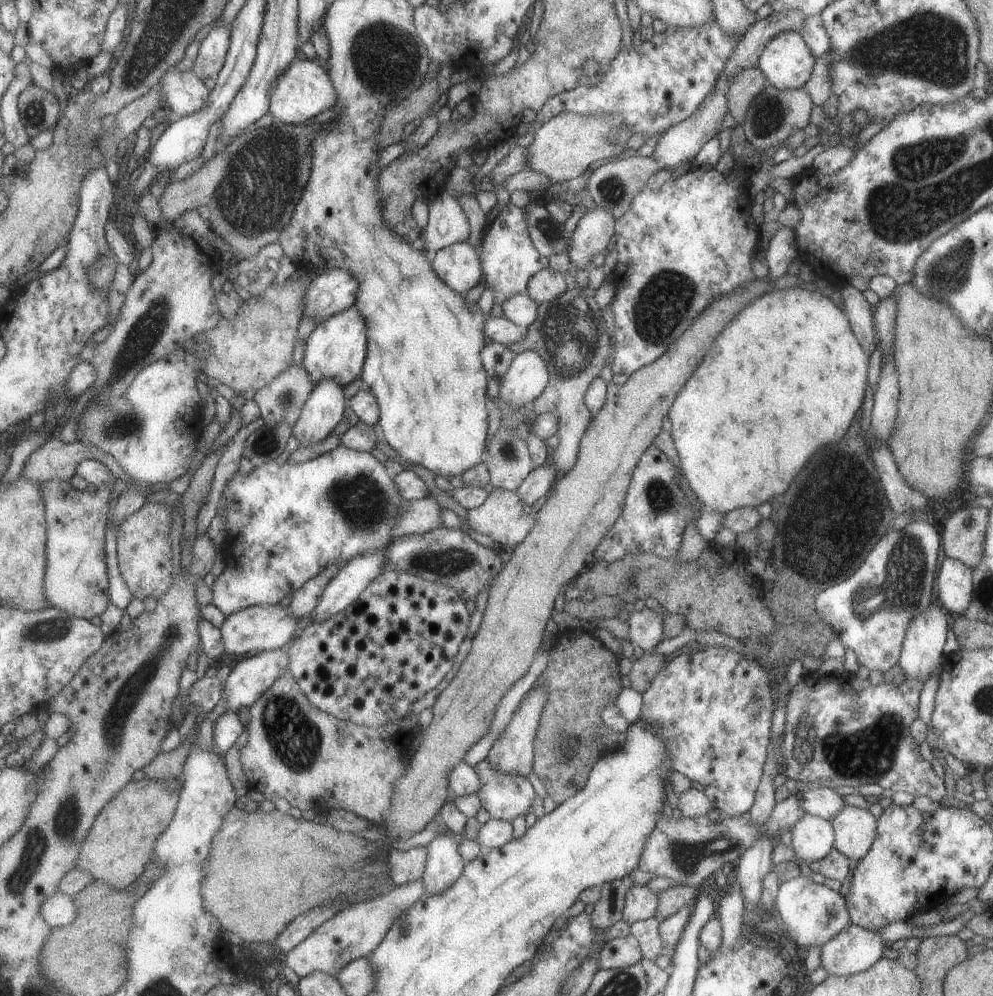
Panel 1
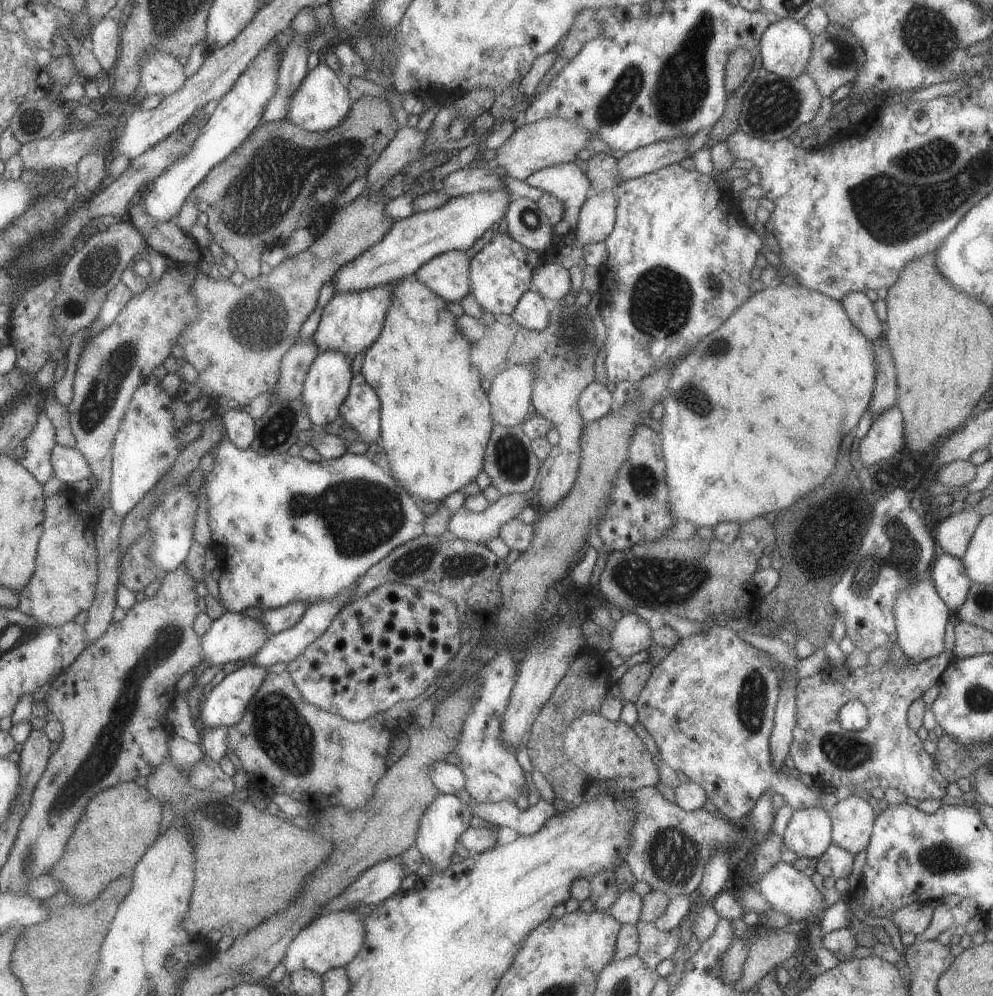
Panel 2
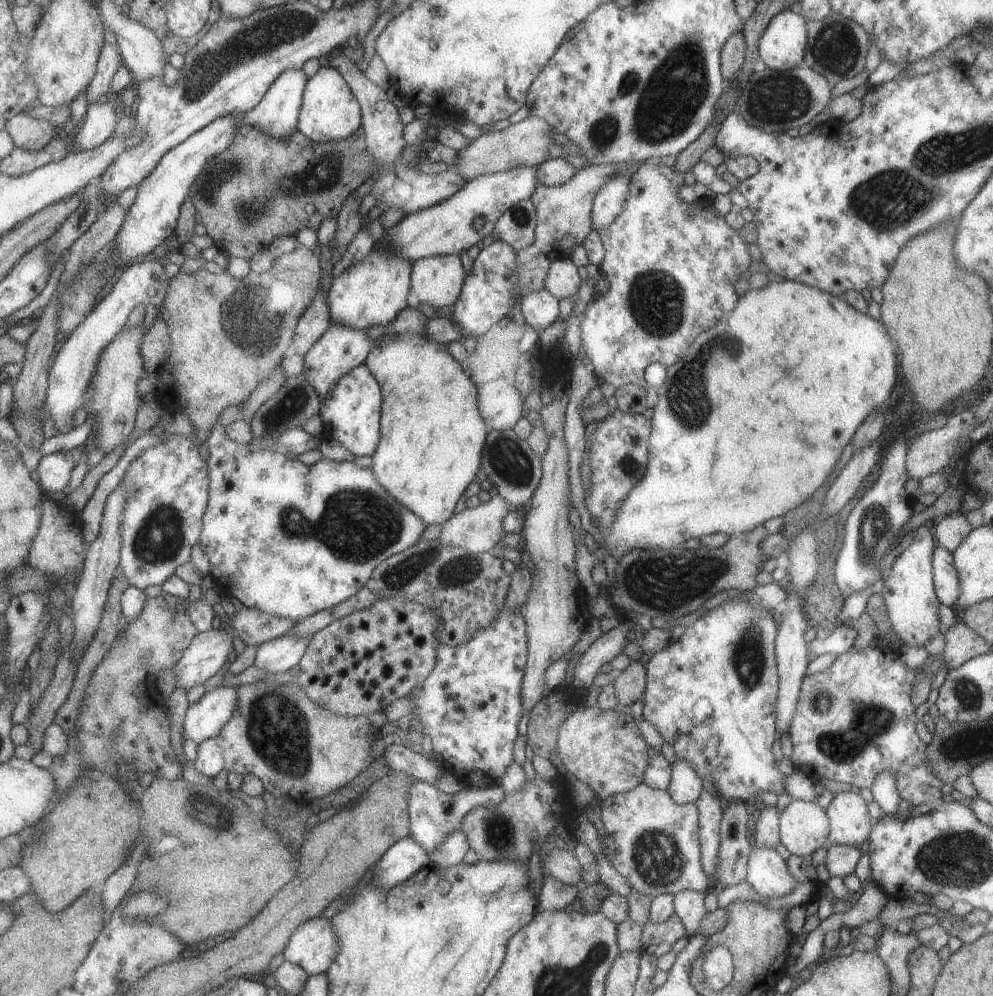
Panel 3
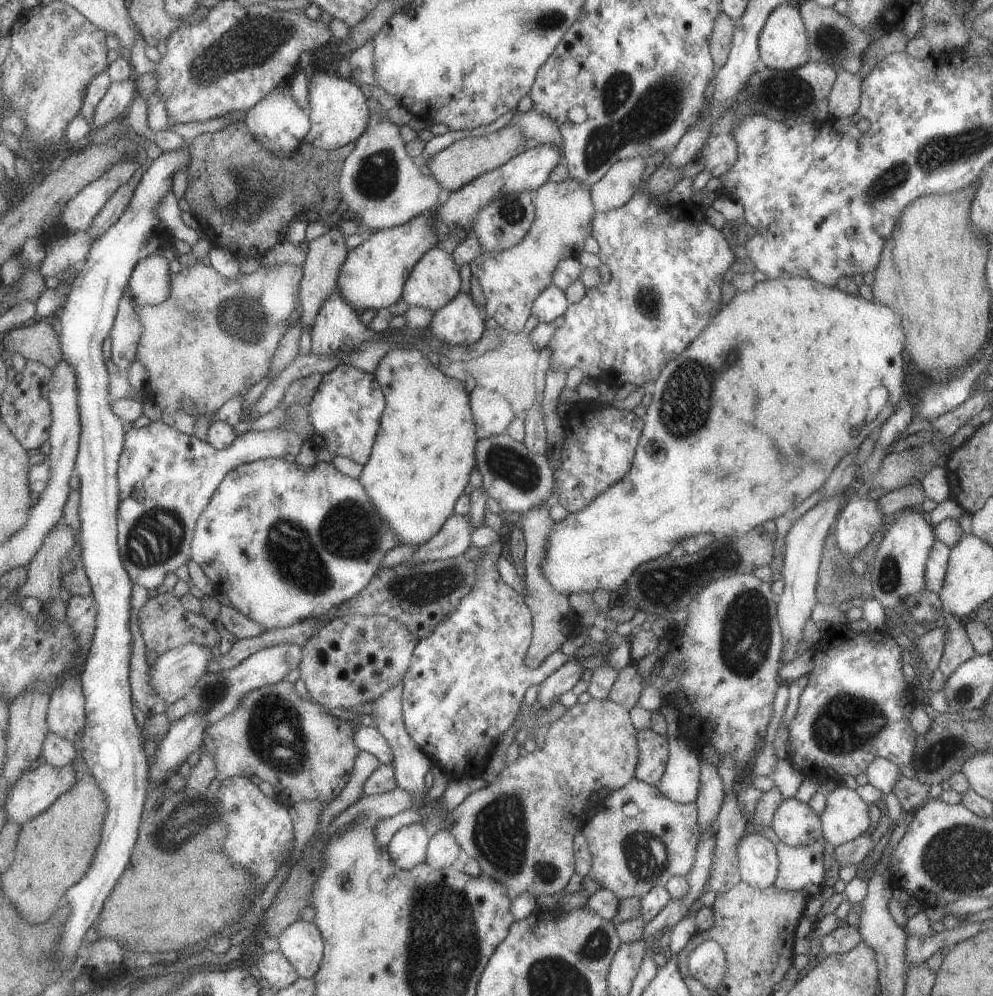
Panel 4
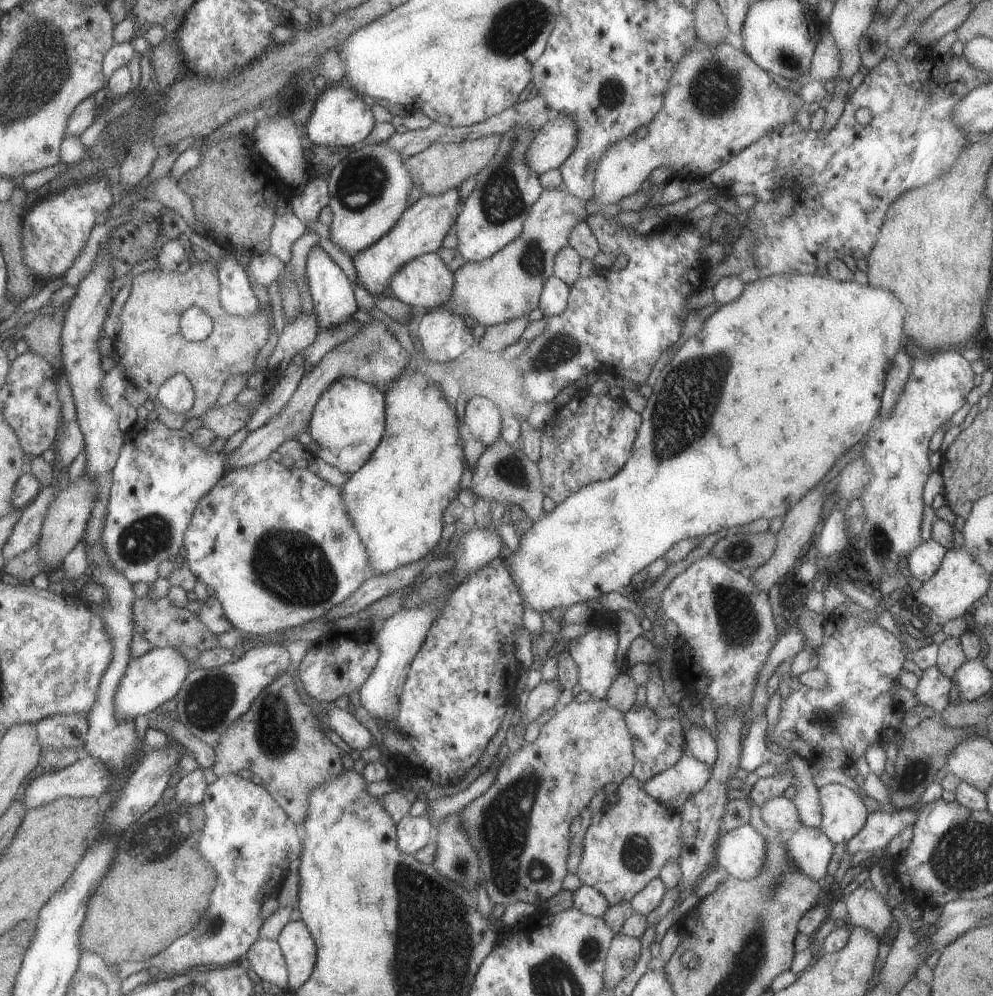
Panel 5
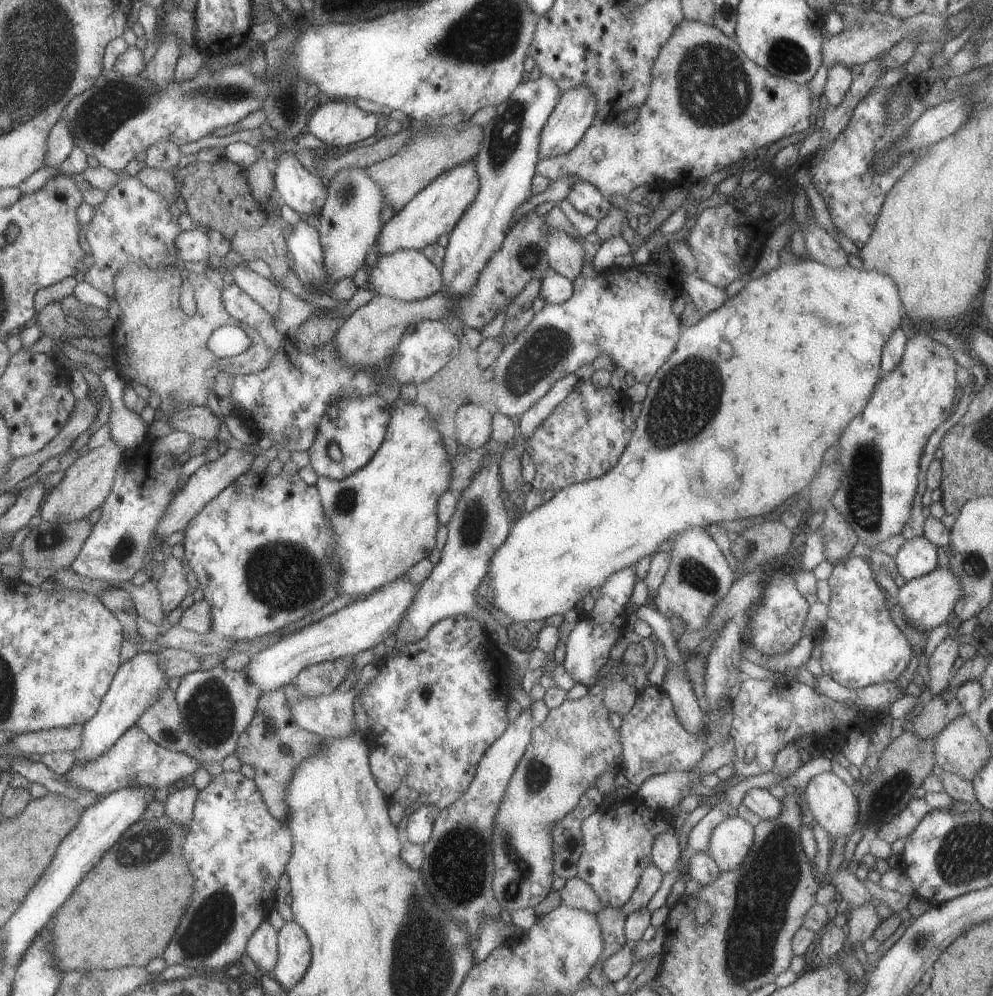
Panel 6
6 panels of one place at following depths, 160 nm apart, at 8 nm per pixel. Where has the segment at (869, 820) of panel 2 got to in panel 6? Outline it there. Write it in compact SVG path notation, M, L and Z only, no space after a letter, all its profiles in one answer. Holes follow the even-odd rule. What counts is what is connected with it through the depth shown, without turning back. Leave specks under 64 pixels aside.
M833 771L808 780L805 796L811 816L832 839L847 838L856 830L858 804L853 788L845 785Z

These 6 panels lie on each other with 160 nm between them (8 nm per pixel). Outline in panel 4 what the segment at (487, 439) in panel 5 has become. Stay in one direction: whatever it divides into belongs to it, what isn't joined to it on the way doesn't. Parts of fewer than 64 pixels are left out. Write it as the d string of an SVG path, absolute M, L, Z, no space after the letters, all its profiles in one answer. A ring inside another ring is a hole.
M475 386L469 393L469 406L476 428L481 428L485 435L500 435L506 432L507 425L515 417L510 404L499 393L485 387Z

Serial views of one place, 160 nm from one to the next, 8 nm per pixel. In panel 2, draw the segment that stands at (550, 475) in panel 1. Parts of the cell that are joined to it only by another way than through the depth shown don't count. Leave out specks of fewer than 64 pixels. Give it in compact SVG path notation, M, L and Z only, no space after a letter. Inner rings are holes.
M511 493L508 495L501 495L496 502L489 503L487 508L480 513L474 513L467 510L464 505L452 512L448 520L446 530L447 534L454 534L456 537L476 542L485 545L491 537L498 536L499 527L506 523L510 518L513 518L529 505L526 493Z

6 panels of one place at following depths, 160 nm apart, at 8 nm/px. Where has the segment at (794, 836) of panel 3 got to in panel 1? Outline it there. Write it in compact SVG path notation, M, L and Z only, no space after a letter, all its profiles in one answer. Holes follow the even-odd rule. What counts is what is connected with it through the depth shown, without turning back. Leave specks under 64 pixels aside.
M805 813L790 828L795 858L810 863L822 859L833 846L834 830L829 821Z

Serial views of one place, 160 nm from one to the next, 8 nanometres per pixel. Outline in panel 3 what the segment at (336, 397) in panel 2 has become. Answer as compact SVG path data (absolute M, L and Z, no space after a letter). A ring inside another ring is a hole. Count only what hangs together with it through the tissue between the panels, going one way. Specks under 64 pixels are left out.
M333 325L327 327L327 330L311 345L311 348L304 354L301 376L305 382L315 390L319 397L320 404L330 394L334 383L344 374L359 366L367 356L376 341L369 341L366 332L351 327Z

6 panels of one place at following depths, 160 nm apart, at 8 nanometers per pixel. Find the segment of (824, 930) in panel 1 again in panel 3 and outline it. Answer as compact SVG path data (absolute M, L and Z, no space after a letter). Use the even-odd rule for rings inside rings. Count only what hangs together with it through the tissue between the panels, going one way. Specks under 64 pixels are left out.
M753 846L748 854L746 878L750 886L764 898L779 898L793 890L796 880L775 849Z

